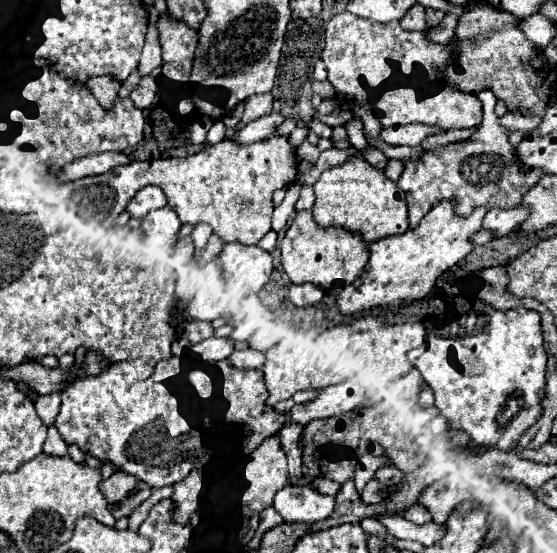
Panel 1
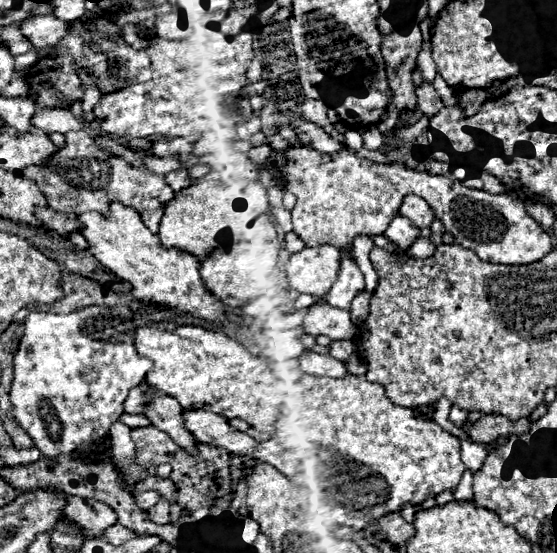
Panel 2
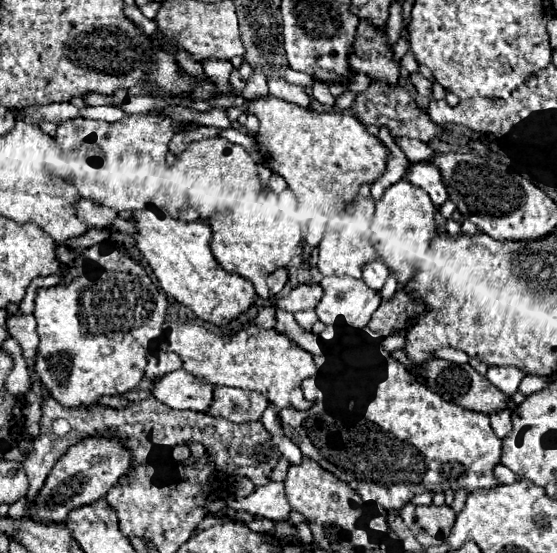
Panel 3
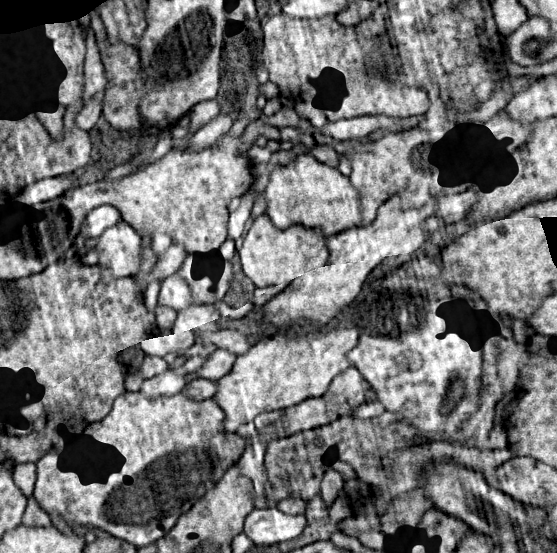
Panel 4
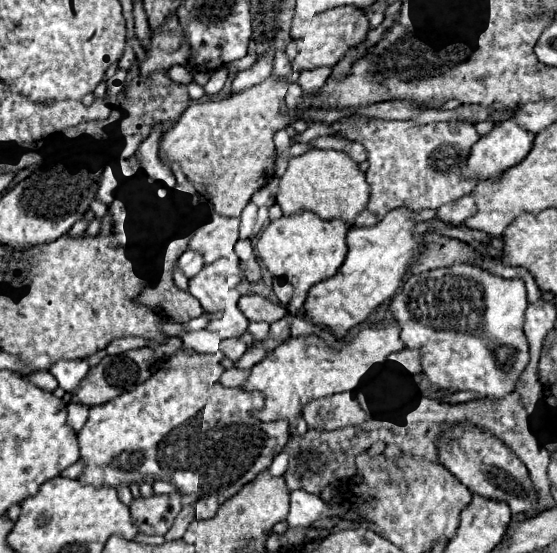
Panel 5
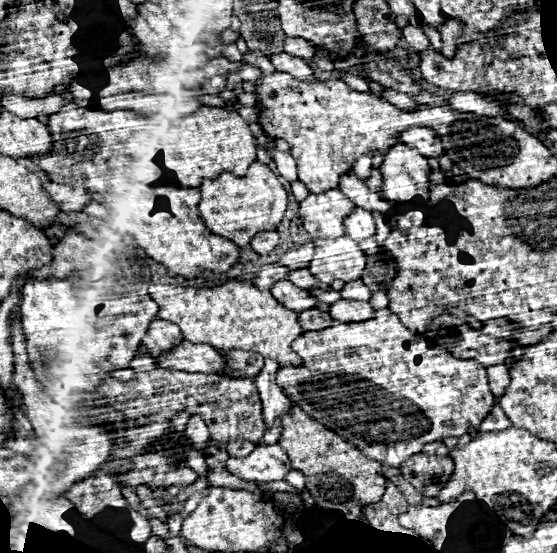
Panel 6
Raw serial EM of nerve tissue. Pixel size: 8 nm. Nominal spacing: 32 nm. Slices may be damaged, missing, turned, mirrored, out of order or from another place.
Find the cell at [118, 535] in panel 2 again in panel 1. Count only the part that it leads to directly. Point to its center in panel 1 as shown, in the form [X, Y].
[417, 517]

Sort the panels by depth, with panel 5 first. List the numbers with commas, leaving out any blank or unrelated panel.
5, 3, 6, 4, 1, 2

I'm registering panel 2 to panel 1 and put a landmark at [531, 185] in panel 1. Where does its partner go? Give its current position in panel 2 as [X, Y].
[41, 188]

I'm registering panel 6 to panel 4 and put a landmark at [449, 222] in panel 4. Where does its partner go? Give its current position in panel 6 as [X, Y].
[71, 209]

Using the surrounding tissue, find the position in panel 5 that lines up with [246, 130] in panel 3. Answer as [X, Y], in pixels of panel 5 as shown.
[287, 144]

